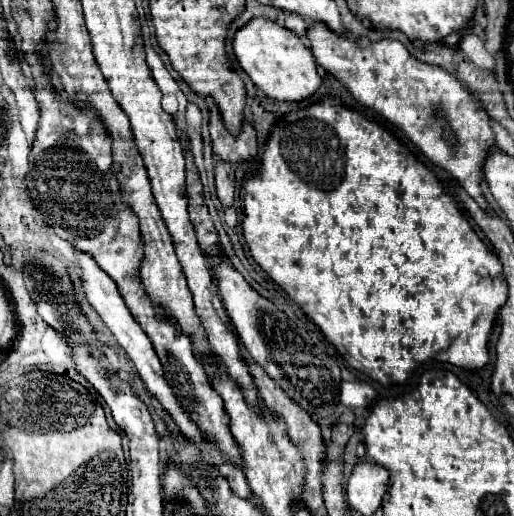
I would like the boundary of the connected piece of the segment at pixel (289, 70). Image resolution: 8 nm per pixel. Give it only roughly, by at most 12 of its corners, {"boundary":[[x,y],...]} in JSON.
{"boundary":[[267,18],[235,32],[233,52],[269,98],[319,90],[311,50]]}

